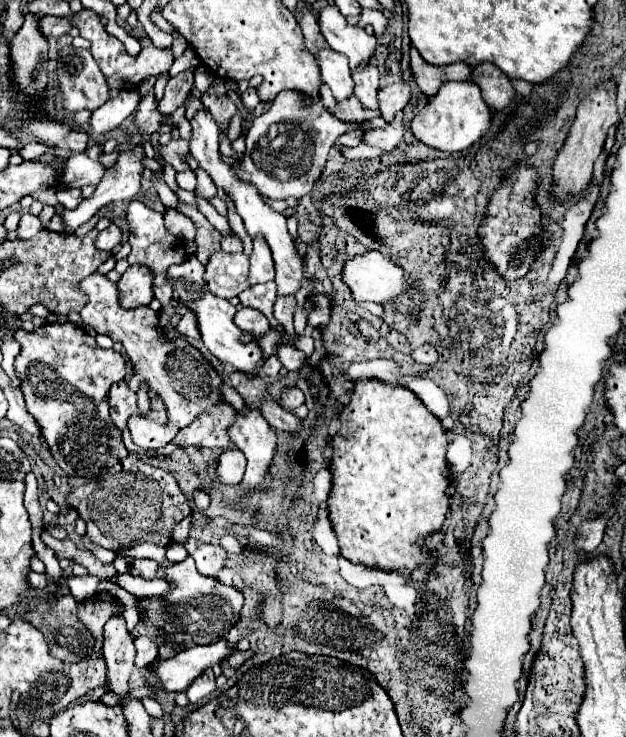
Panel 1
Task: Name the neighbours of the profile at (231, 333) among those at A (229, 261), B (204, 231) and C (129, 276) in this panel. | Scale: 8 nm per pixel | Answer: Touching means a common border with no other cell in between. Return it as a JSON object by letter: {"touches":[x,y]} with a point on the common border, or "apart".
{"A":{"touches":[208,287]},"B":{"touches":[199,260]},"C":"apart"}

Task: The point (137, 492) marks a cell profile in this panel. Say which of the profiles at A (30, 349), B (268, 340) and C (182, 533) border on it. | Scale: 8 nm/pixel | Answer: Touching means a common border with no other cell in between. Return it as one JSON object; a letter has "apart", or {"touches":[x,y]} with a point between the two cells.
{"A":{"touches":[110,467]},"B":"apart","C":{"touches":[176,523]}}

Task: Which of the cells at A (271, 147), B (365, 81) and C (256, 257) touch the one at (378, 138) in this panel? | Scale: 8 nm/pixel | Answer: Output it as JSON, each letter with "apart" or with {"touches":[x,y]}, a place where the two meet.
{"A":{"touches":[375,128]},"B":"apart","C":"apart"}

